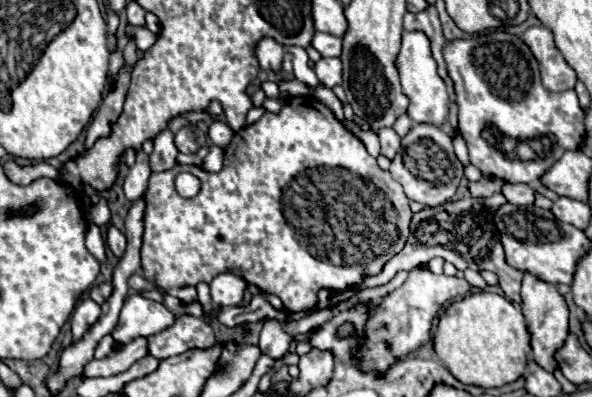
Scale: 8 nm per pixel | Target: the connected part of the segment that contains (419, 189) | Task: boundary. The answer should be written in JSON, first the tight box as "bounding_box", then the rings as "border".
{"bounding_box":[390,150,456,206],"border":[[[402,150],[396,154],[396,158],[392,160],[390,166],[390,174],[392,178],[404,188],[404,194],[410,200],[416,200],[424,206],[440,206],[446,204],[448,200],[452,200],[452,196],[456,194],[456,184],[434,184],[434,182],[426,182],[418,176],[414,176],[402,162]]]}

